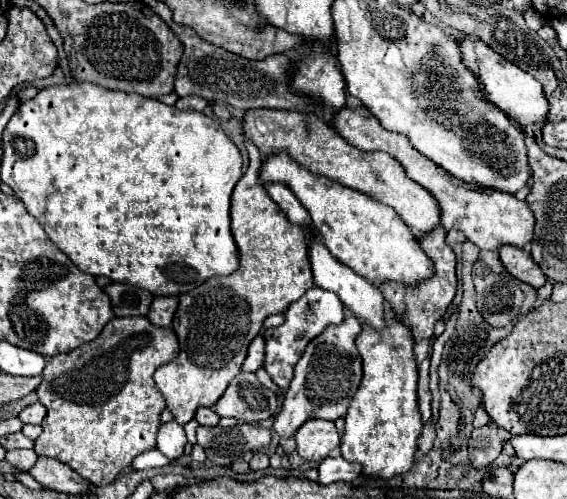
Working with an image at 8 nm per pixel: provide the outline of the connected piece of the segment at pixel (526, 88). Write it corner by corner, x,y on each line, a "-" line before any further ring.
465,35
459,41
459,51
461,51
461,61
463,65
475,75
477,83
483,87
485,95
489,95
489,101
497,105
501,111
505,111
511,119
515,119
519,125
531,125
531,123
541,123
549,111
549,103
543,95
541,85
535,81
533,75
517,67
515,63
503,59
499,53
495,53
491,47
487,47
481,39
473,35

